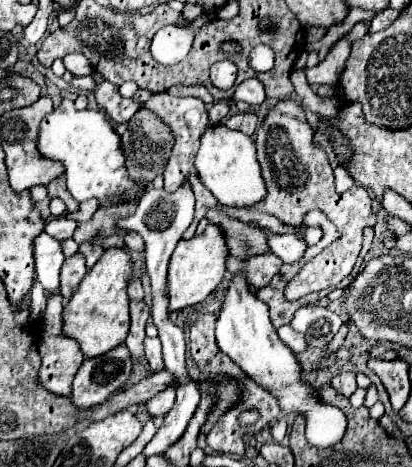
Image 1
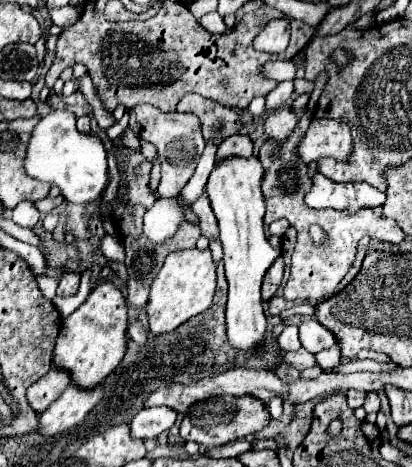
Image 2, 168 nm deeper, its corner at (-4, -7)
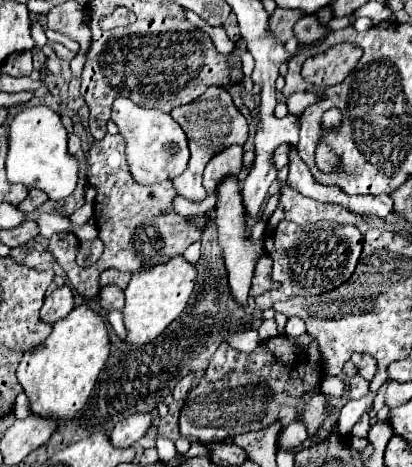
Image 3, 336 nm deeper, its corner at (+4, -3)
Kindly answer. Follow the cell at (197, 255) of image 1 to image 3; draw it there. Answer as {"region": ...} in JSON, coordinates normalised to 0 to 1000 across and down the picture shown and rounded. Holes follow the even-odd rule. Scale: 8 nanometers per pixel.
{"region":[[[427,546],[403,563],[383,563],[364,576],[325,585],[311,615],[301,619],[306,657],[296,675],[301,696],[311,704],[306,734],[345,739],[379,726],[427,679],[437,679],[471,623],[471,610],[476,610],[476,567],[456,563],[442,546]]]}

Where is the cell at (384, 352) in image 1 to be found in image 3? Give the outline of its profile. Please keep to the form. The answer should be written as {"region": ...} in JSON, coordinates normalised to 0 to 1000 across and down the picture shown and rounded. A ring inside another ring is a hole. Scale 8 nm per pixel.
{"region":[[[859,756],[854,760],[854,777],[874,790],[874,803],[883,812],[903,812],[913,803],[913,769],[903,760],[883,760],[883,756]]]}

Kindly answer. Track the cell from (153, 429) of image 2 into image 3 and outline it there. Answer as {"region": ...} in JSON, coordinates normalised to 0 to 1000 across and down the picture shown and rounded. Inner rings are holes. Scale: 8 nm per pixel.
{"region":[[[350,880],[350,884],[320,884],[316,893],[301,893],[282,906],[282,914],[267,927],[267,944],[282,957],[320,957],[335,940],[345,940],[369,906],[383,897],[383,880]]]}

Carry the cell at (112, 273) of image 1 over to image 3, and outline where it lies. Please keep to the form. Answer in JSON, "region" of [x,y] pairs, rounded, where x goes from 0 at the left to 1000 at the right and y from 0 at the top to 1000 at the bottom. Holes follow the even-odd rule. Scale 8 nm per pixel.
{"region":[[[214,649],[180,657],[160,679],[131,692],[121,722],[68,752],[44,782],[44,816],[73,850],[78,884],[131,889],[141,897],[180,893],[218,850],[238,799],[267,760],[262,696],[248,666],[223,662]]]}

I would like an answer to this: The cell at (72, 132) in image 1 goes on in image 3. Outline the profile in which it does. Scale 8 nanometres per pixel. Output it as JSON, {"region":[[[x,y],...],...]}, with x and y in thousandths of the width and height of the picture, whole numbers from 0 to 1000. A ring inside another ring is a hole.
{"region":[[[112,225],[58,233],[24,259],[15,370],[24,392],[53,392],[107,409],[121,426],[141,430],[165,422],[189,392],[189,336],[165,328],[165,281],[146,259],[146,246]]]}

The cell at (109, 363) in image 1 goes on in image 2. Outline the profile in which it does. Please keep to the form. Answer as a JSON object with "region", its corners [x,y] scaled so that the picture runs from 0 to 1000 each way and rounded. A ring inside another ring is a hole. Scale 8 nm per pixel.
{"region":[[[165,829],[92,897],[92,927],[107,936],[126,936],[170,914],[184,914],[204,893],[223,880],[228,867],[252,846],[252,829],[228,829],[218,837],[199,837],[189,829]]]}

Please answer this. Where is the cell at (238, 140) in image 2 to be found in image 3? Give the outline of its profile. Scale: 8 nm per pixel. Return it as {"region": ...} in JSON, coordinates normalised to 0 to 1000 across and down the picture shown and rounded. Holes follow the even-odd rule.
{"region":[[[558,310],[549,315],[544,323],[534,323],[529,332],[519,332],[510,340],[510,349],[500,353],[500,366],[495,366],[495,400],[505,409],[505,418],[519,413],[524,405],[524,392],[534,392],[534,383],[563,366],[583,370],[587,362],[587,315],[583,310]]]}

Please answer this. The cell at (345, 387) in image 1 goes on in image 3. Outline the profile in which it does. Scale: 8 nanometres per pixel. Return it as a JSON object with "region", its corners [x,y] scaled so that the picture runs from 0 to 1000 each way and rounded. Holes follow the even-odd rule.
{"region":[[[859,803],[845,824],[845,854],[879,854],[893,846],[893,816],[874,803]]]}

